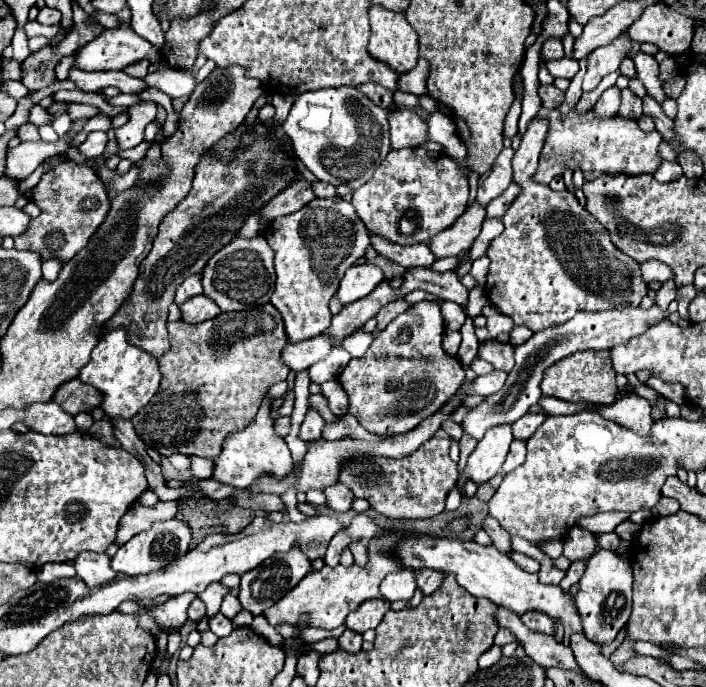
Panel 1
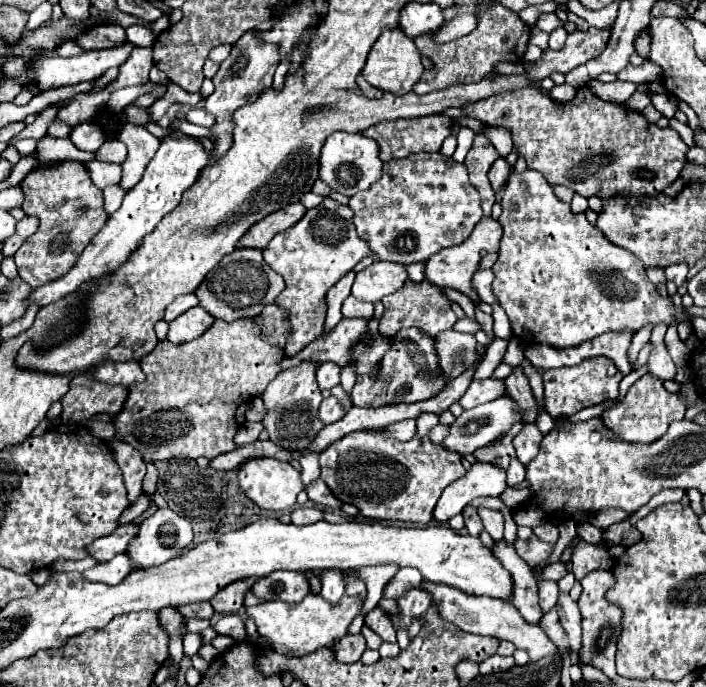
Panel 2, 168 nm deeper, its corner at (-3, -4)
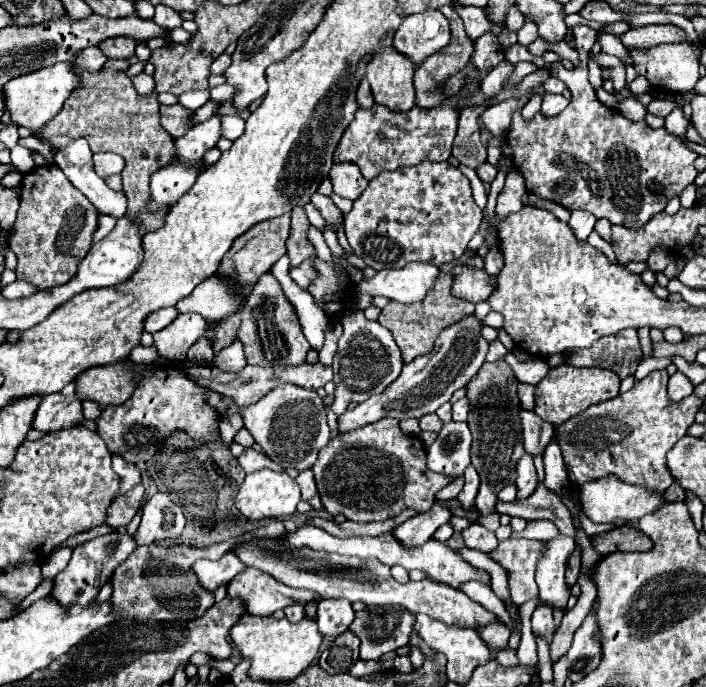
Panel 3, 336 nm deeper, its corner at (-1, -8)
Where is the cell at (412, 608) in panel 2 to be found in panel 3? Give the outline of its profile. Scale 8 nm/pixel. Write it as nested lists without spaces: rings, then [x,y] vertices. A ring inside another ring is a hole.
[[[367,606],[355,614],[349,630],[361,640],[361,658],[379,660],[381,654],[409,644],[415,616],[399,606]]]

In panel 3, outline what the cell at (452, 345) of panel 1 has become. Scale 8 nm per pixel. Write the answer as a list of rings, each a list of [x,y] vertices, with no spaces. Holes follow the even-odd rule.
[[[469,316],[469,318],[445,328],[439,334],[433,350],[429,354],[423,354],[423,356],[415,358],[413,362],[405,364],[399,378],[395,382],[391,382],[389,388],[385,388],[385,392],[371,396],[369,400],[357,404],[357,408],[347,410],[343,416],[339,416],[339,420],[337,420],[339,432],[355,430],[365,424],[377,422],[381,418],[397,418],[397,420],[421,418],[423,414],[431,414],[441,404],[449,402],[451,394],[457,388],[463,388],[475,376],[475,372],[479,372],[479,368],[485,362],[489,342],[481,336],[479,328],[481,328],[481,324],[475,320],[475,316]]]

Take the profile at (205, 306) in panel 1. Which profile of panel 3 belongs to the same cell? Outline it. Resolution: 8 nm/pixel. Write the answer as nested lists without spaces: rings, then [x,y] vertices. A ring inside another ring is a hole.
[[[179,314],[167,328],[153,334],[155,348],[167,360],[185,360],[187,350],[207,334],[211,324],[203,320],[199,314]]]

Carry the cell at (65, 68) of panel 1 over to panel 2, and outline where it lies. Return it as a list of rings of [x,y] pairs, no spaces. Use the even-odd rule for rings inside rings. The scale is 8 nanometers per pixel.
[[[57,103],[48,106],[45,108],[44,112],[42,112],[32,124],[26,125],[25,129],[22,130],[13,140],[8,142],[9,145],[13,145],[16,141],[33,138],[33,139],[41,139],[47,133],[47,128],[49,124],[51,124],[53,118],[58,113],[59,108]]]

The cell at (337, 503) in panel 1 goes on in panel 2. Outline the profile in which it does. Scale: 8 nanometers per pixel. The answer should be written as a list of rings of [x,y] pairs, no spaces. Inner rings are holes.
[[[321,478],[315,480],[315,482],[311,482],[311,484],[307,484],[305,492],[307,492],[309,500],[315,502],[315,504],[321,504],[321,506],[327,506],[327,508],[339,508],[341,506],[341,502],[329,492],[327,484],[323,484]]]

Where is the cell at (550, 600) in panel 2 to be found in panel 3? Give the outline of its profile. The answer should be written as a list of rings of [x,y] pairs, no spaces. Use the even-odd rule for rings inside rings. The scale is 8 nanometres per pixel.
[[[539,604],[531,616],[531,624],[533,624],[533,632],[541,634],[547,642],[551,642],[553,638],[553,608],[547,604]]]

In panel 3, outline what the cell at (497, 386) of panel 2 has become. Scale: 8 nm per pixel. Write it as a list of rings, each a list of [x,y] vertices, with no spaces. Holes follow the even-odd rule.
[[[461,398],[453,404],[453,420],[467,420],[469,414],[469,398]]]

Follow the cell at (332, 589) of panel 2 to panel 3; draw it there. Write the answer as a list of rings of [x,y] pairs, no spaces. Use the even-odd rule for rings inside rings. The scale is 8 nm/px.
[[[321,600],[317,606],[317,624],[323,636],[339,636],[353,622],[355,612],[347,600]]]

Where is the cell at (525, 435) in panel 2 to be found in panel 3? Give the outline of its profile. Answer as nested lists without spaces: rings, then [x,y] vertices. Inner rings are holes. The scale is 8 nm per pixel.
[[[523,454],[523,458],[519,460],[517,464],[517,500],[523,500],[527,496],[533,494],[533,490],[537,488],[537,472],[535,472],[535,466],[533,466],[533,458],[531,454]]]

